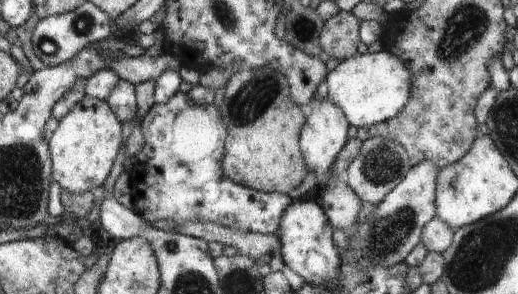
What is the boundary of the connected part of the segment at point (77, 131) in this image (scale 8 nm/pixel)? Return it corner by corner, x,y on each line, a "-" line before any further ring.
85,95
85,98
72,108
68,115
59,120
58,127
50,138
50,156
53,157
53,177
62,190
80,194
90,188
102,188
104,180
114,166
114,158
118,156
122,146
122,126
108,101
101,101

